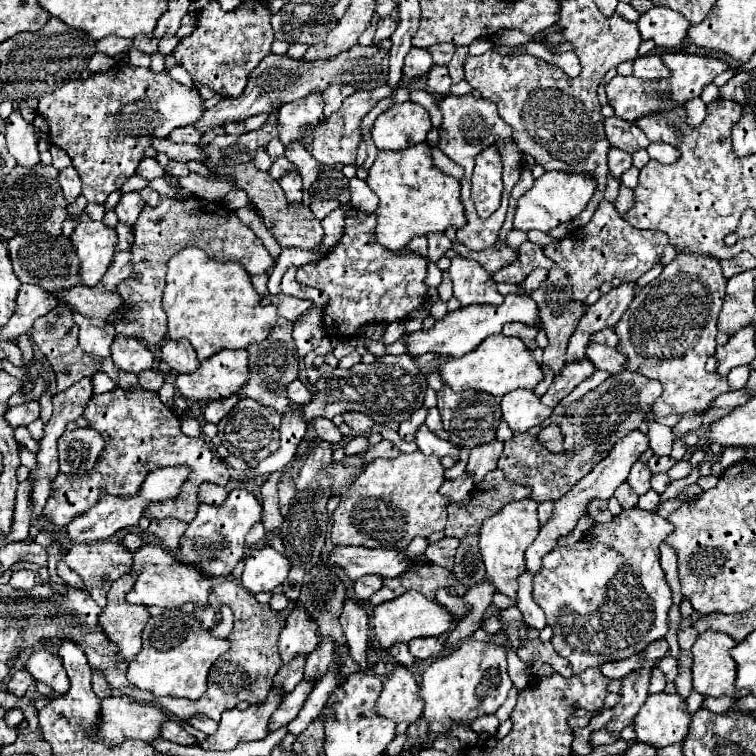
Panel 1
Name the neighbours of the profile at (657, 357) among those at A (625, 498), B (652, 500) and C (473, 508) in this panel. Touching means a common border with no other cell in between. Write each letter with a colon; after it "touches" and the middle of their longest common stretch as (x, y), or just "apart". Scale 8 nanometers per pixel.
A: apart
B: apart
C: apart

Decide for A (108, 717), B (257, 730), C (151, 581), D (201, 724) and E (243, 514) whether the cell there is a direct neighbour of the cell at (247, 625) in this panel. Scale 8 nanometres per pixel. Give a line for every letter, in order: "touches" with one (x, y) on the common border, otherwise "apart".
A: touches (163, 709)
B: touches (263, 699)
C: touches (210, 592)
D: touches (201, 715)
E: touches (221, 577)

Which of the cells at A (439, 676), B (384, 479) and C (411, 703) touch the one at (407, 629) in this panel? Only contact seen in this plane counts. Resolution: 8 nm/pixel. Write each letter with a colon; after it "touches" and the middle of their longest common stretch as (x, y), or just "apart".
A: apart
B: apart
C: apart

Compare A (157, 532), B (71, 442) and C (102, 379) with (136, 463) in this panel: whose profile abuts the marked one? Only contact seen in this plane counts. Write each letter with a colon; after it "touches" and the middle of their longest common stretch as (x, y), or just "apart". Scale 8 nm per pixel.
A: touches (171, 517)
B: touches (97, 457)
C: touches (105, 392)

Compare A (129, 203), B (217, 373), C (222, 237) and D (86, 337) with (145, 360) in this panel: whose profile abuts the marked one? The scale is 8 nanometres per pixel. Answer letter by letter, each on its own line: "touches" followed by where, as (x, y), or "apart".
A: apart
B: apart
C: touches (134, 337)
D: touches (111, 345)

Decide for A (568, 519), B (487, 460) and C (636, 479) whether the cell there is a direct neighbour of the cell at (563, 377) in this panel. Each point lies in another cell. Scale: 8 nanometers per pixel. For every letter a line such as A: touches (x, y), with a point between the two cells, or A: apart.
A: apart
B: apart
C: apart

